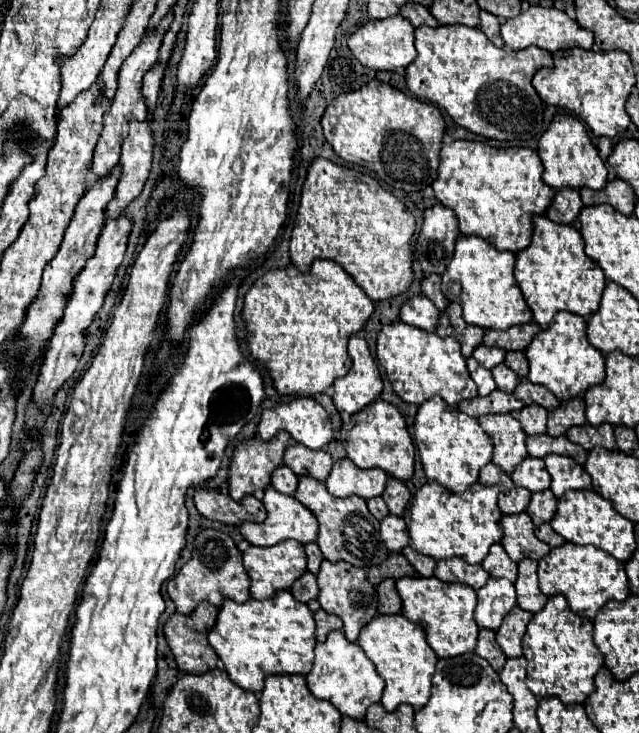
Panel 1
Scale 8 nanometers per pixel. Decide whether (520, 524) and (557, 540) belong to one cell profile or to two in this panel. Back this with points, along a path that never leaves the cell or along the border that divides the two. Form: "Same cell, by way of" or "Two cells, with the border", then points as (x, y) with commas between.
Two cells, with the border (535, 527), (534, 534), (536, 535), (536, 538), (539, 538), (542, 542), (548, 544), (548, 546), (551, 546), (551, 548)

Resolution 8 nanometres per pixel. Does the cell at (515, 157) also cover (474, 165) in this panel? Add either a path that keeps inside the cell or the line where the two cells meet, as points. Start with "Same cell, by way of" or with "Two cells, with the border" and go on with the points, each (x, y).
Same cell, by way of (513, 165), (487, 173)

